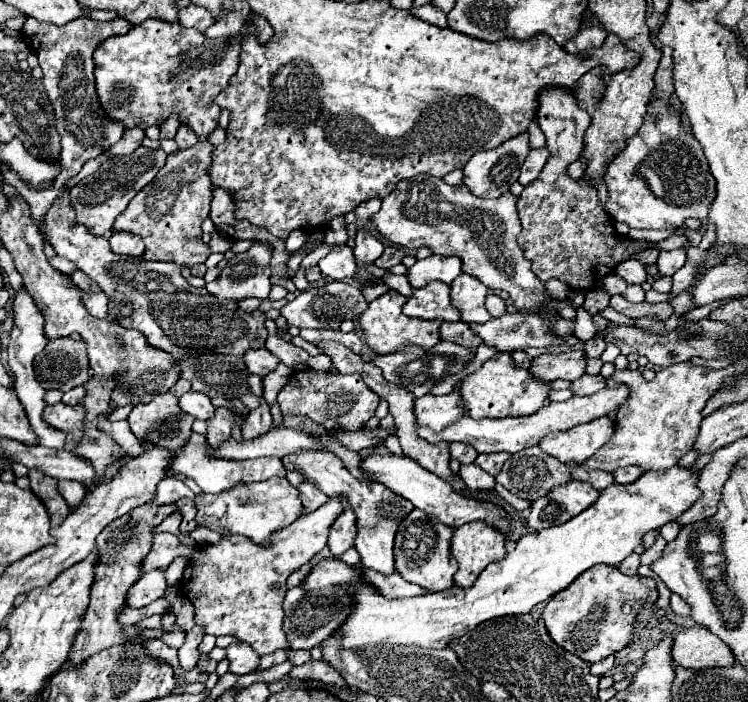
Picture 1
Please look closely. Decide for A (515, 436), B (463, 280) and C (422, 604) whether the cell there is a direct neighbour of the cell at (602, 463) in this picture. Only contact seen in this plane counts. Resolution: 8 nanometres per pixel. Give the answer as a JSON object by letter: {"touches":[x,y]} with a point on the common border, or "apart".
{"A":{"touches":[629,395]},"B":"apart","C":{"touches":[660,469]}}

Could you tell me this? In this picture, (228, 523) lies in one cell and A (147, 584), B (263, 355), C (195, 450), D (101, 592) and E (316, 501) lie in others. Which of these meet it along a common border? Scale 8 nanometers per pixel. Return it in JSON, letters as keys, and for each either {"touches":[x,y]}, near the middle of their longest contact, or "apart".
{"A":"apart","B":"apart","C":{"touches":[265,479]},"D":{"touches":[195,512]},"E":{"touches":[300,499]}}

